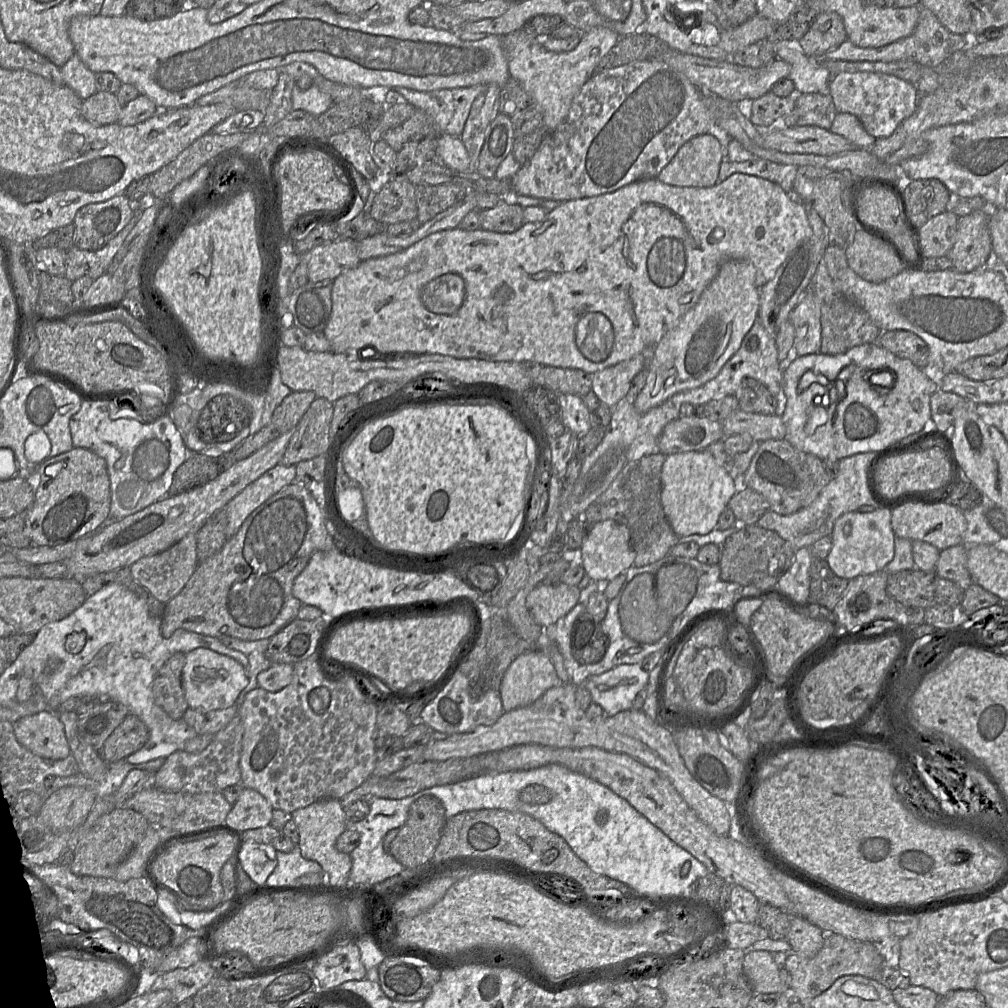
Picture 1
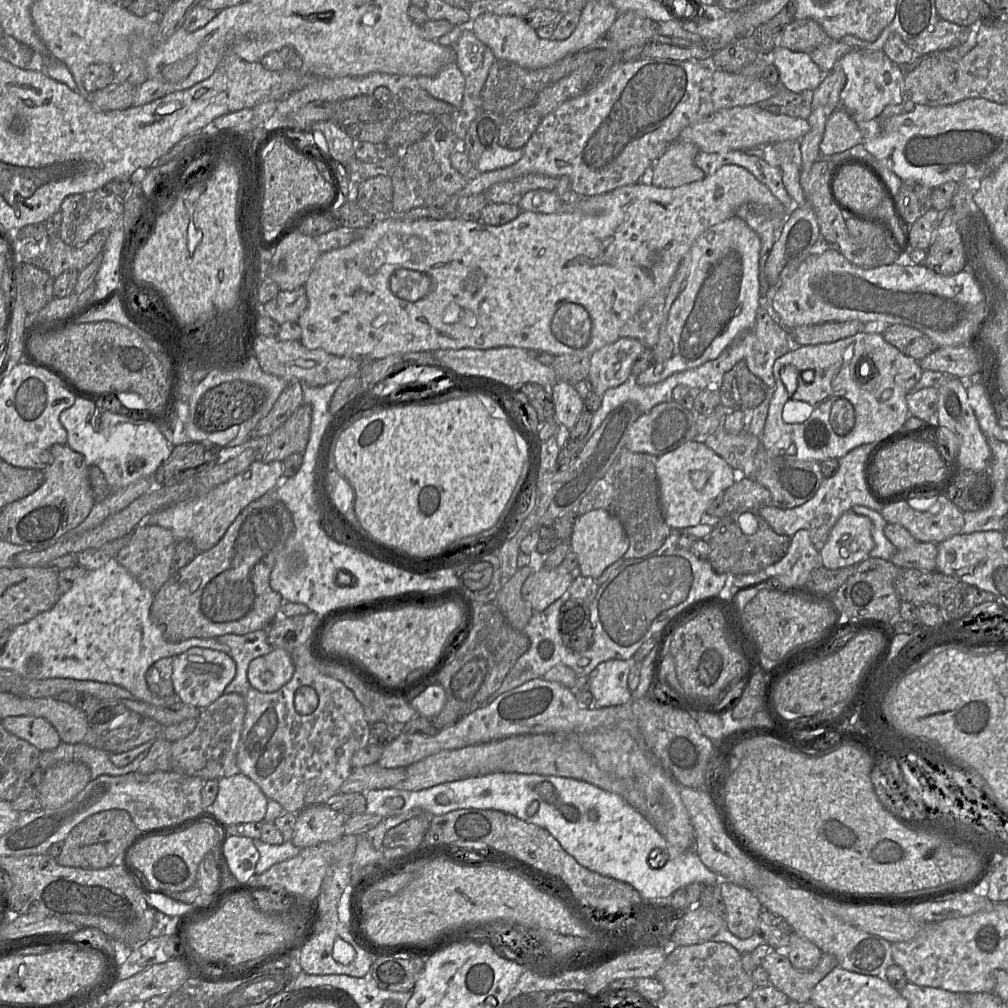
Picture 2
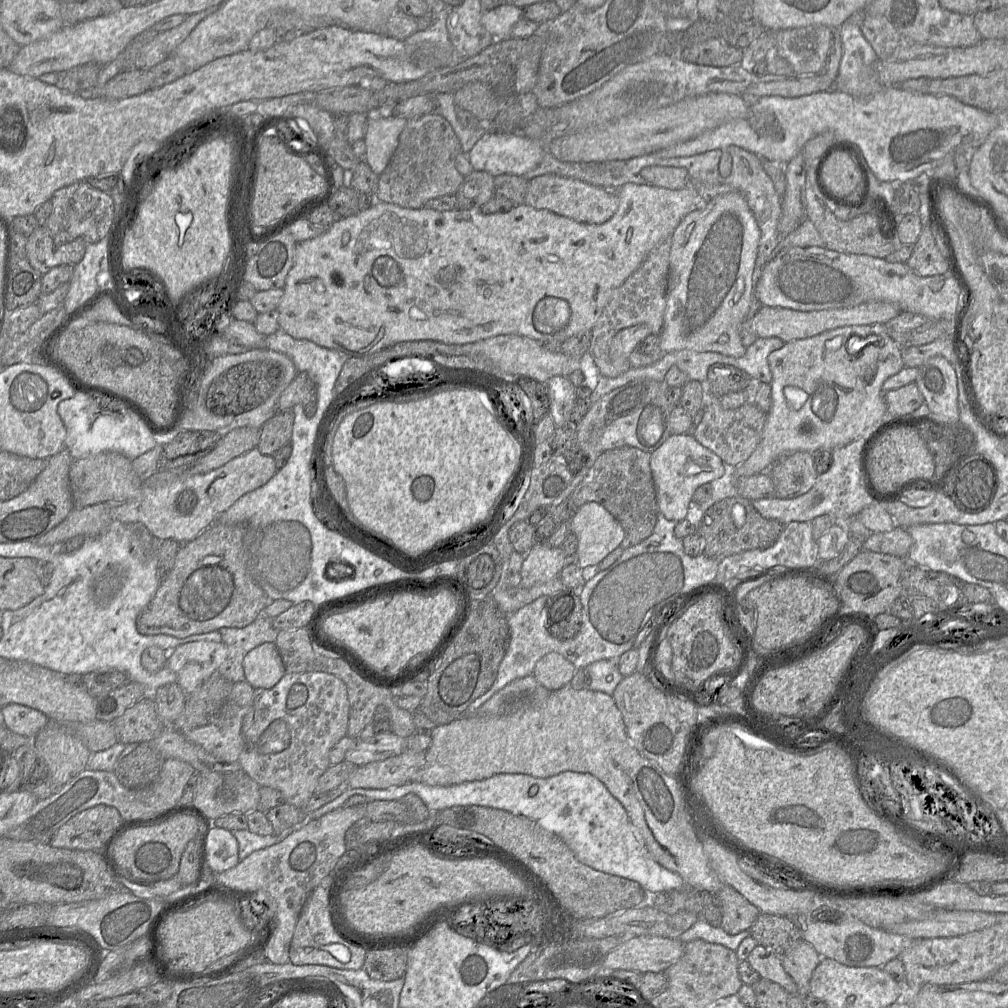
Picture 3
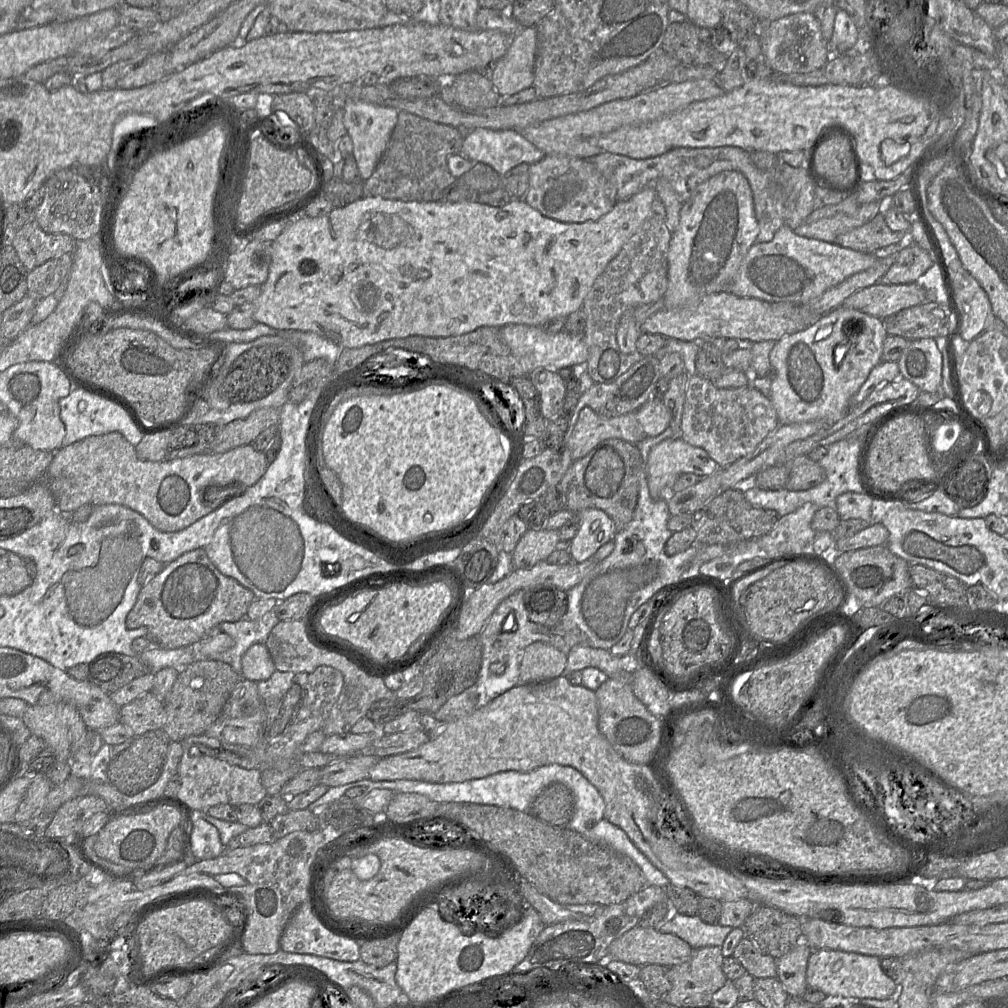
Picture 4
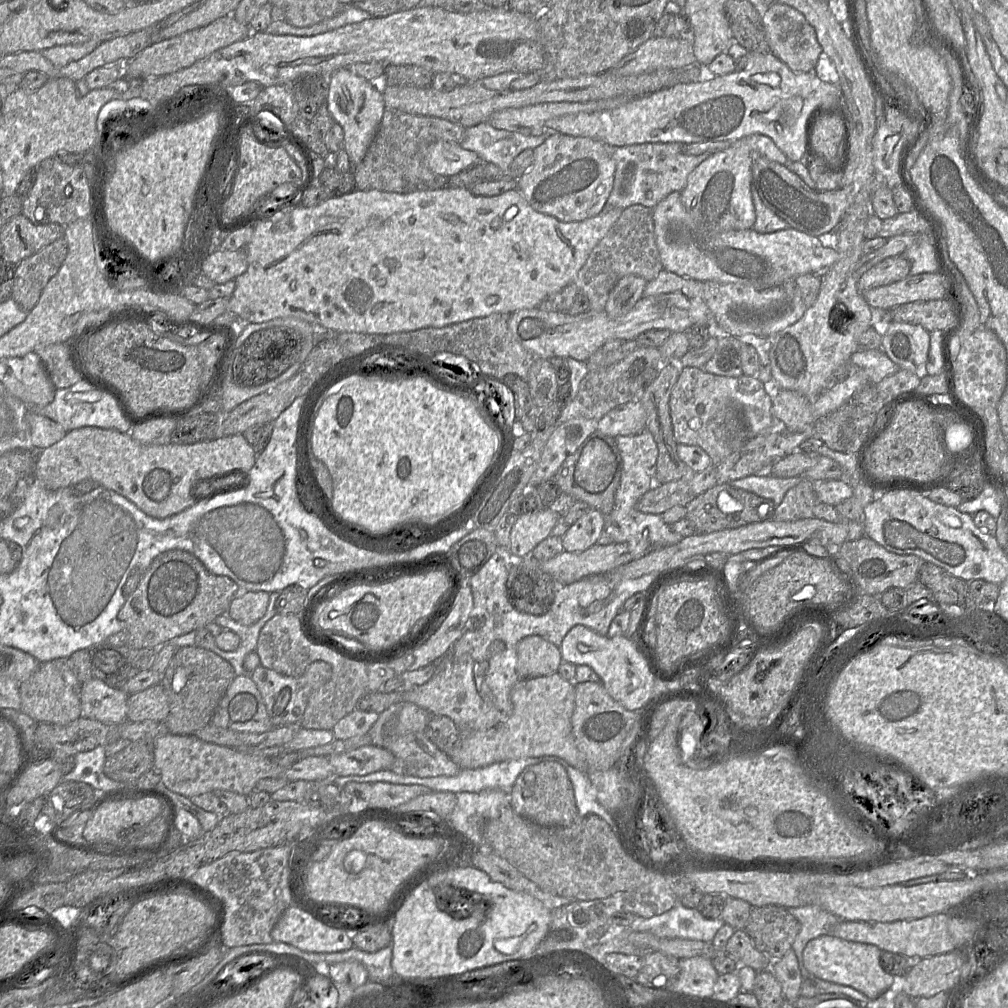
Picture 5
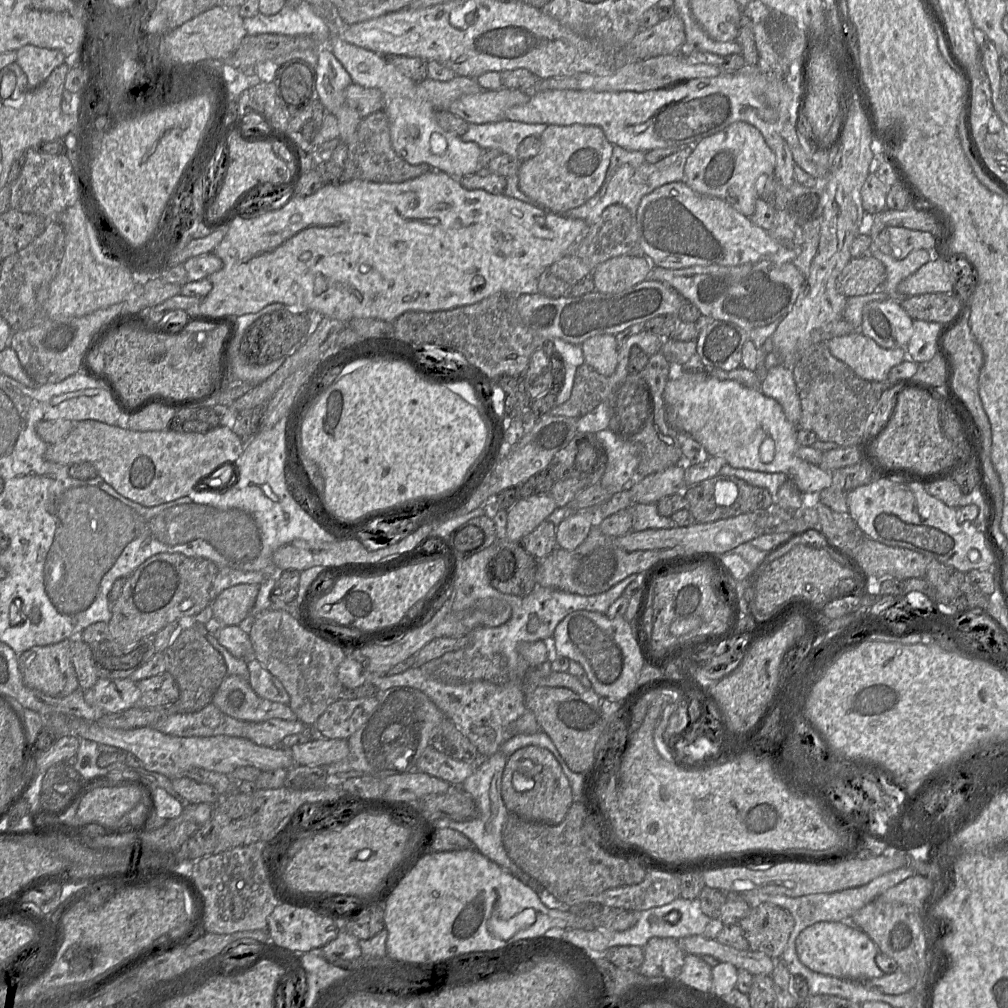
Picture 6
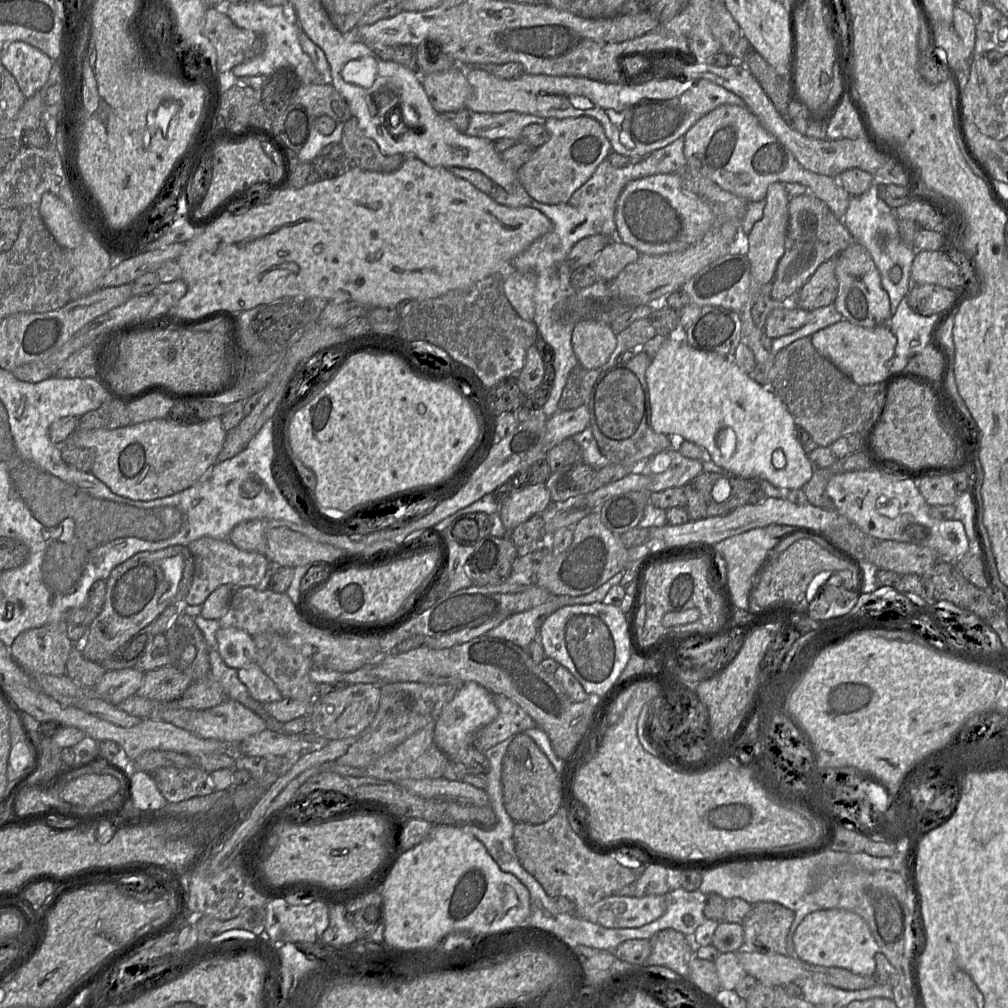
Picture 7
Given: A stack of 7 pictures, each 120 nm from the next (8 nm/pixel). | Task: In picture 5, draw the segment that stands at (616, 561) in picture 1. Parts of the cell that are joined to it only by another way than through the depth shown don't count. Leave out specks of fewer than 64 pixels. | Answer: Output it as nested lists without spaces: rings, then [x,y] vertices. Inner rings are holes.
[[[590,509],[574,524],[568,527],[562,539],[567,552],[584,551],[597,543],[605,527],[605,516],[595,509]]]

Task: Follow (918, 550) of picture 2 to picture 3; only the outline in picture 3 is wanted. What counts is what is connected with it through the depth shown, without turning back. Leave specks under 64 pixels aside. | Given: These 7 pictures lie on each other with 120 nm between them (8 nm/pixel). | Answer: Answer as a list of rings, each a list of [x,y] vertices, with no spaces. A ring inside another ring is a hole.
[[[904,527],[889,532],[873,532],[863,543],[863,550],[889,554],[906,559],[912,546],[912,537]]]

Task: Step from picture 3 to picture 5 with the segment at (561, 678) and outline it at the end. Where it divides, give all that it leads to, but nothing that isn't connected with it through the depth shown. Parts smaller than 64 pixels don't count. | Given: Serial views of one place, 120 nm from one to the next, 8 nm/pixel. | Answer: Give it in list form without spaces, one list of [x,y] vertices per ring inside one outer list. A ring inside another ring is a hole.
[[[526,636],[517,645],[517,673],[520,679],[556,673],[562,661],[560,649],[541,636]]]

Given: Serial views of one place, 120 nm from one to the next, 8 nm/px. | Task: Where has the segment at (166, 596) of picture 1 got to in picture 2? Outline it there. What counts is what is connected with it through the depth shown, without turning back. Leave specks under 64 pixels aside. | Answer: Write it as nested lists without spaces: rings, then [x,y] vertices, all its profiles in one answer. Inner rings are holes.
[[[141,523],[127,534],[127,543],[121,548],[116,559],[143,587],[156,593],[172,575],[176,542],[170,530]]]

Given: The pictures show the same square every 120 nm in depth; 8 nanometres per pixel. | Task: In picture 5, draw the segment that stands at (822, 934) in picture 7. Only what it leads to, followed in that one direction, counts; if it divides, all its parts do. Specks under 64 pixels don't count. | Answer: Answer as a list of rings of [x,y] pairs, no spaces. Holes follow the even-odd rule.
[[[822,935],[806,944],[802,956],[805,968],[814,976],[852,987],[869,999],[876,999],[889,988],[895,988],[897,981],[897,977],[887,973],[881,966],[881,953],[882,950],[873,944],[848,941],[833,935]]]

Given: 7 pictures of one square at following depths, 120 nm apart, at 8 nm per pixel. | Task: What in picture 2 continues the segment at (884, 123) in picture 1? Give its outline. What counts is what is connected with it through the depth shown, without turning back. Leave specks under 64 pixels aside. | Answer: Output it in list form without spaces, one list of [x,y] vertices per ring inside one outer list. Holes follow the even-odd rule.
[[[852,49],[838,61],[844,71],[846,82],[841,91],[841,106],[855,121],[869,121],[880,116],[891,104],[904,100],[904,69],[892,62],[883,50],[870,51]]]

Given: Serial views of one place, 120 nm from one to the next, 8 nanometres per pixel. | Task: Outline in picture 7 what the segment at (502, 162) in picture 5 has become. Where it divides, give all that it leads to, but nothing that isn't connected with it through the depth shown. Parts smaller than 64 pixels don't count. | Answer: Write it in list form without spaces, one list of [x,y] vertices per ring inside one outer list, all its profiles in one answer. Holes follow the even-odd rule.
[[[513,111],[503,113],[474,112],[470,114],[469,125],[464,133],[490,141],[509,138],[519,142],[520,134],[527,125],[544,125],[545,120],[542,117]]]

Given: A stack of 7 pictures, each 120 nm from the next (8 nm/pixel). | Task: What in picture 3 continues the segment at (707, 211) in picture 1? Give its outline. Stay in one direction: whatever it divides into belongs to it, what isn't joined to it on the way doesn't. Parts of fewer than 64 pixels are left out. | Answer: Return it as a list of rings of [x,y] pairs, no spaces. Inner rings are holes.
[[[627,183],[619,188],[617,196],[619,205],[616,212],[601,224],[580,223],[525,203],[515,205],[508,212],[484,214],[480,209],[438,211],[425,207],[413,209],[374,202],[355,215],[335,220],[319,236],[296,244],[294,263],[287,274],[283,296],[276,309],[280,330],[295,339],[309,340],[319,346],[344,352],[348,356],[370,355],[403,341],[434,340],[446,344],[467,344],[505,334],[525,336],[540,343],[564,342],[568,338],[591,331],[613,291],[638,269],[658,243],[671,238],[687,214],[706,204],[690,186],[672,190],[646,183]]]

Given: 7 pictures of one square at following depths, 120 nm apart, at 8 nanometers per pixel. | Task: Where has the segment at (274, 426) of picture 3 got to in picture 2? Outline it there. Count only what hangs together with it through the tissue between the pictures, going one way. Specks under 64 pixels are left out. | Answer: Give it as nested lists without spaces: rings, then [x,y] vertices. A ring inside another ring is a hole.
[[[303,404],[269,437],[263,462],[283,461],[293,453],[303,453],[310,436],[312,408]]]

